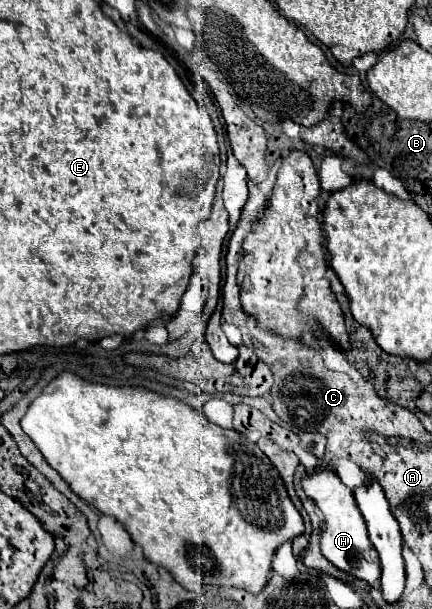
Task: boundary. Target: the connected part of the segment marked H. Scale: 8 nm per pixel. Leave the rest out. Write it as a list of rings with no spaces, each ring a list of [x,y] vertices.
[[[327,468],[305,472],[305,476],[301,478],[301,486],[303,486],[307,498],[311,498],[313,504],[325,516],[325,528],[321,530],[323,556],[331,564],[335,564],[339,570],[343,570],[355,578],[363,578],[369,584],[375,584],[381,576],[381,566],[379,566],[377,552],[373,550],[373,546],[369,546],[369,538],[365,534],[365,520],[361,518],[361,512],[357,510],[353,490],[349,486],[345,486],[333,470],[327,470]]]

